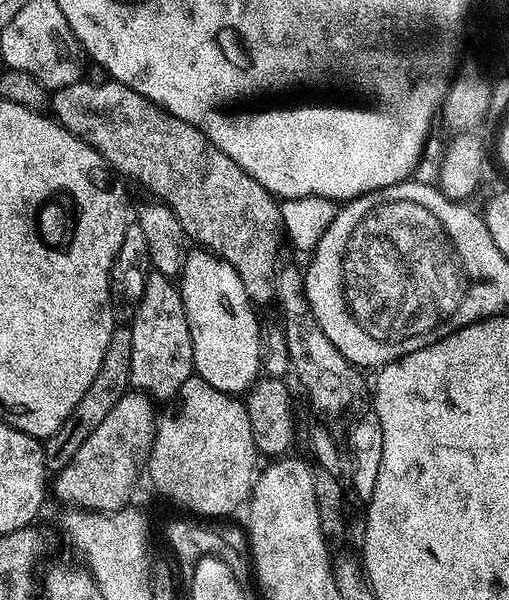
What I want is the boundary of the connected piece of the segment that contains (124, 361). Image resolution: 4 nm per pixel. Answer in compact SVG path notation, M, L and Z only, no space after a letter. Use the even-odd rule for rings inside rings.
M117 326L110 337L110 345L106 345L106 357L102 357L102 369L98 369L98 374L94 377L94 385L90 385L90 389L86 389L86 393L82 393L82 401L78 401L72 415L66 417L66 421L62 421L62 425L53 435L49 435L47 439L43 440L44 466L48 468L49 472L59 473L66 465L70 465L74 453L78 453L78 449L86 442L86 437L90 437L90 433L94 433L94 429L98 429L98 425L106 417L106 413L110 413L110 409L114 409L114 405L118 405L121 397L128 394L131 348L131 326Z

